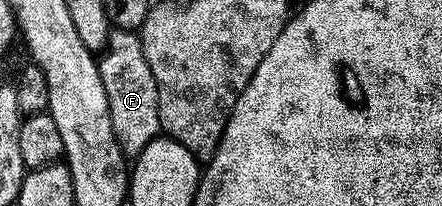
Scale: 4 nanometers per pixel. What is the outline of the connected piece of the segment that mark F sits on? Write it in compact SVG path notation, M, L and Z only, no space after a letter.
M123 30L113 31L98 63L120 149L125 157L136 158L162 132L158 118L158 86L154 82L154 74L150 74L150 62L146 62L139 35Z

